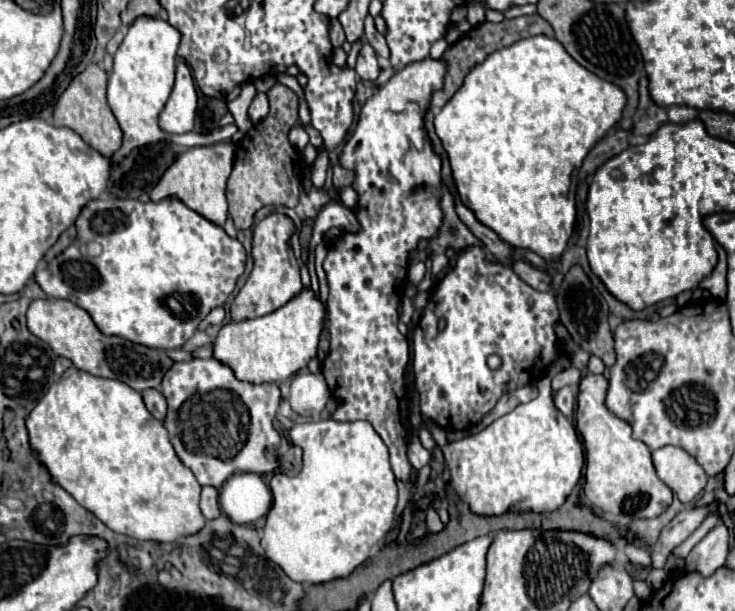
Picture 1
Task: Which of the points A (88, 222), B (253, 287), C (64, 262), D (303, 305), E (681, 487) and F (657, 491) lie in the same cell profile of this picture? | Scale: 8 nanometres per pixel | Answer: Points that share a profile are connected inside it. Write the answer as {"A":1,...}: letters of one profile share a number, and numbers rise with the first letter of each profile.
{"A":1,"B":2,"C":1,"D":3,"E":4,"F":5}

